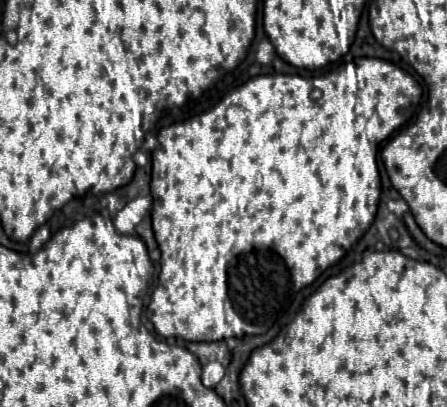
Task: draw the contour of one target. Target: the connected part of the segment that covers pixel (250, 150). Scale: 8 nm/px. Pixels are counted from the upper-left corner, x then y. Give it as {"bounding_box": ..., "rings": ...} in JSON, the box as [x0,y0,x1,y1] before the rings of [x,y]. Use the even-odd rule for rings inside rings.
{"bounding_box":[147,58,421,342],"rings":[[[355,58],[349,64],[342,63],[333,74],[303,78],[289,74],[273,74],[273,76],[257,76],[243,86],[229,92],[217,106],[209,112],[203,112],[187,122],[173,124],[163,128],[157,134],[159,148],[155,148],[153,162],[153,180],[151,180],[151,196],[153,196],[153,232],[161,252],[159,282],[150,297],[147,313],[156,333],[163,337],[179,336],[187,342],[219,342],[227,338],[243,338],[245,334],[265,334],[271,324],[287,312],[295,298],[295,290],[301,290],[315,282],[321,272],[339,262],[353,244],[369,230],[375,220],[377,204],[381,200],[381,178],[377,170],[377,152],[383,140],[387,140],[395,130],[407,124],[421,100],[421,86],[417,80],[397,68],[391,62],[379,58]],[[319,90],[321,96],[317,100],[311,94]]]}

